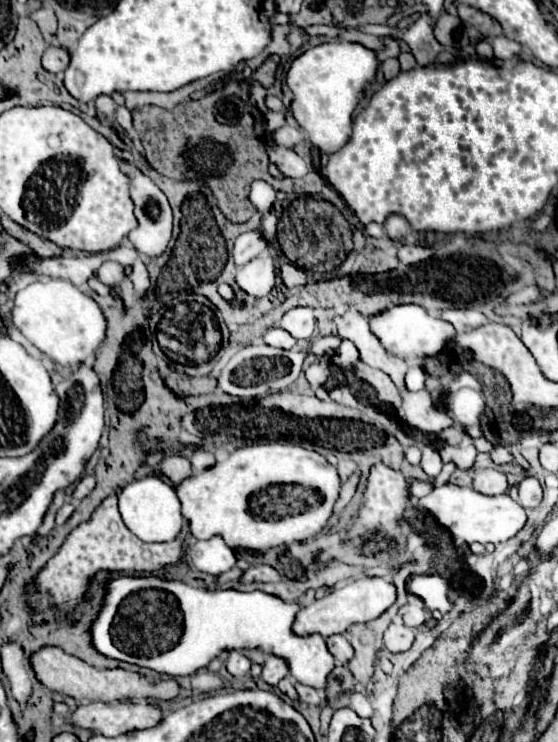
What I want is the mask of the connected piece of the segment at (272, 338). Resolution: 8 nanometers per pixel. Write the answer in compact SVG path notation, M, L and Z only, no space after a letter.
M278 326L270 328L264 334L264 342L270 346L276 346L276 348L284 348L284 350L290 350L296 344L296 340L284 328L278 328Z

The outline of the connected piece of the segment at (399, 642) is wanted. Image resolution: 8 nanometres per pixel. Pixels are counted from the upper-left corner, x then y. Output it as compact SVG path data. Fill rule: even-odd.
M394 620L386 632L384 632L384 646L398 654L398 652L406 652L410 650L410 646L414 644L414 630L408 628L402 620Z

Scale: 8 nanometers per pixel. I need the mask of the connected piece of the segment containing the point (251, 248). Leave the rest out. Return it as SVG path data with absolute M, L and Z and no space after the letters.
M258 230L240 234L236 238L236 244L234 244L234 250L232 250L236 266L244 266L244 262L250 262L252 258L256 258L264 252L266 252L266 242L264 242L264 238L260 236Z

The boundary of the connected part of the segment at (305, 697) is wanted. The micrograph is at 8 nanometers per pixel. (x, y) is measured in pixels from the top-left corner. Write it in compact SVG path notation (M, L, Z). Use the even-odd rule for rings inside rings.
M296 684L296 692L298 692L300 700L306 702L306 704L320 704L320 700L322 700L322 696L316 688L310 688L310 686L304 686L304 684Z

